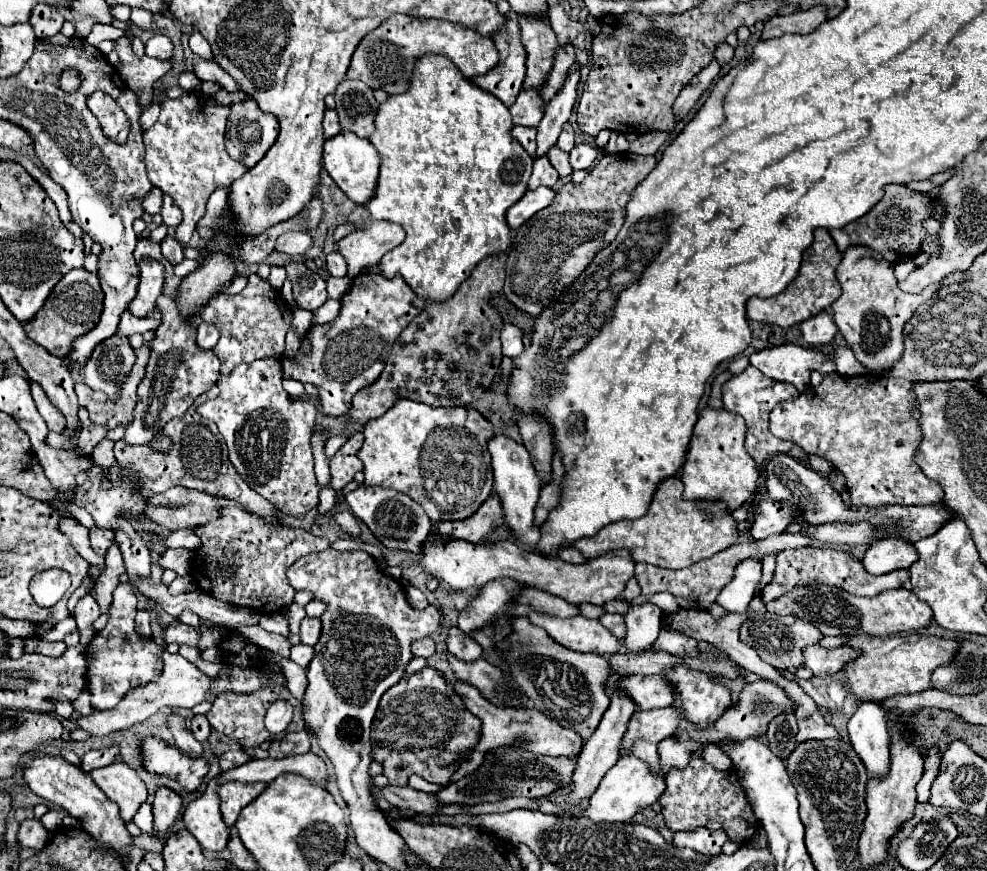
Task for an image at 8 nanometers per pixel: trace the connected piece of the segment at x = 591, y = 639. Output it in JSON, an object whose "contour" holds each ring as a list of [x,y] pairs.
{"contour":[[[529,613],[529,621],[537,627],[543,627],[557,643],[567,645],[571,651],[597,653],[605,657],[623,651],[621,639],[617,639],[599,621],[587,619],[583,615],[571,619],[555,619],[543,617],[541,613]]]}

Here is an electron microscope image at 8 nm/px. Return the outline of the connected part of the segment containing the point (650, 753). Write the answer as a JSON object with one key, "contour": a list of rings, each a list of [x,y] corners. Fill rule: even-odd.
{"contour":[[[637,739],[635,745],[631,747],[631,755],[639,757],[641,761],[647,761],[653,769],[659,769],[659,765],[655,765],[655,761],[659,761],[659,757],[657,757],[657,745],[655,743],[645,741],[645,739]]]}

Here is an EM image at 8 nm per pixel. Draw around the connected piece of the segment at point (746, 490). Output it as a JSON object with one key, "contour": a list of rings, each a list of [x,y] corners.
{"contour":[[[705,407],[699,413],[699,421],[693,429],[687,461],[681,469],[681,481],[685,485],[685,499],[709,499],[725,501],[731,511],[741,507],[745,499],[755,491],[759,471],[751,455],[745,453],[745,421],[741,415]]]}

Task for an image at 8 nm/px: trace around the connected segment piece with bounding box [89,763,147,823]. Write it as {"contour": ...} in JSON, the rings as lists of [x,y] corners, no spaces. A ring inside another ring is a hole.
{"contour":[[[113,763],[101,769],[93,769],[89,771],[89,777],[107,795],[109,801],[119,805],[119,813],[125,823],[133,819],[141,803],[147,799],[145,783],[127,763]]]}

